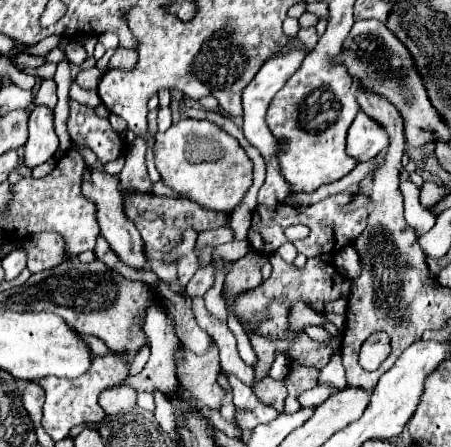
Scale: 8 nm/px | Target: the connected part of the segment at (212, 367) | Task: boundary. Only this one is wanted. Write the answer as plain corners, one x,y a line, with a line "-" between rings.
212,345
206,355
194,355
188,349
182,349
182,353
178,355
178,377
182,385
190,391
190,395
212,409
222,407
222,401
226,397
226,391
216,381
218,369
220,361
216,345

